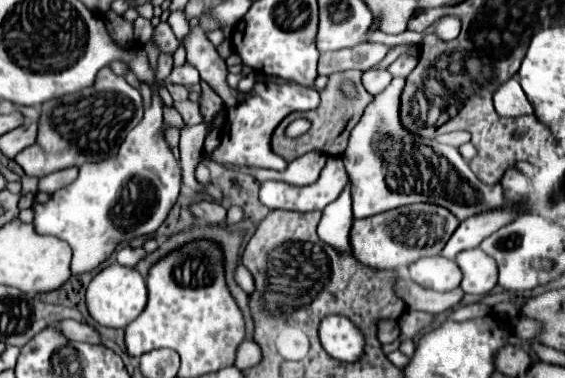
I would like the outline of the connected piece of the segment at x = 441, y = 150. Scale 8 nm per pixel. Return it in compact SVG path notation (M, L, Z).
M406 77L392 79L392 91L376 95L356 129L350 133L350 143L342 159L352 181L354 219L372 217L412 203L434 203L446 207L454 217L458 217L458 221L510 207L502 185L480 181L456 147L412 135L400 125L398 105L404 83Z

